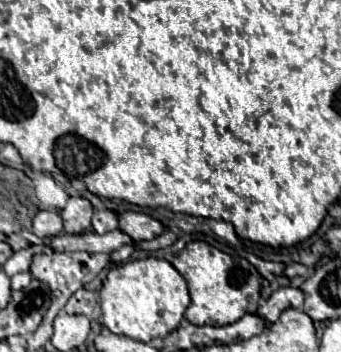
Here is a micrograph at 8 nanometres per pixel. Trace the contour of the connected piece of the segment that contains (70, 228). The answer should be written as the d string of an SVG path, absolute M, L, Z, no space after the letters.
M69 197L65 209L61 209L63 219L63 231L65 233L83 233L91 227L91 215L93 207L83 197Z

